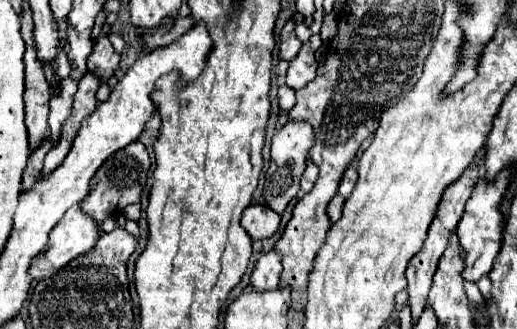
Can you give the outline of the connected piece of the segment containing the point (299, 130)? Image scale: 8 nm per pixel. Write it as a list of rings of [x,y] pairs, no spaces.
[[[287,121],[285,127],[281,127],[273,135],[271,143],[271,159],[269,167],[265,173],[265,187],[263,187],[263,197],[267,207],[271,207],[277,213],[283,213],[283,209],[297,197],[299,191],[299,179],[305,169],[305,159],[309,157],[309,149],[313,145],[313,131],[311,125],[305,121]]]

